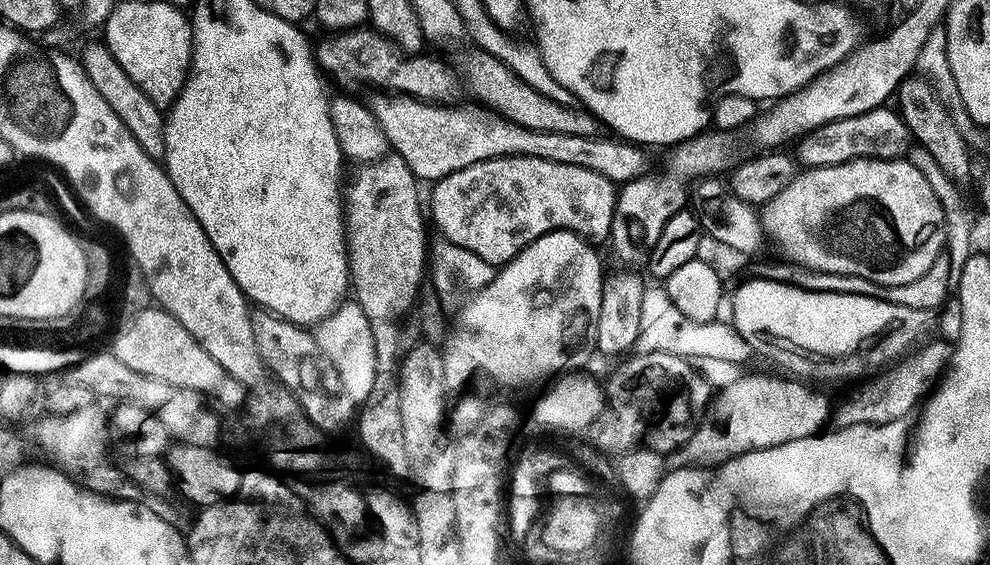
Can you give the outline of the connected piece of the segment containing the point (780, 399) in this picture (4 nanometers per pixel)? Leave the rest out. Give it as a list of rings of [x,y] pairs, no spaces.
[[[742,374],[736,382],[719,389],[714,400],[714,416],[716,412],[716,433],[705,450],[705,461],[727,462],[738,456],[747,456],[749,452],[761,452],[764,448],[778,448],[795,440],[819,436],[825,431],[824,423],[830,420],[830,406],[824,396],[815,396],[807,383],[796,378],[779,380],[776,376],[748,376]]]

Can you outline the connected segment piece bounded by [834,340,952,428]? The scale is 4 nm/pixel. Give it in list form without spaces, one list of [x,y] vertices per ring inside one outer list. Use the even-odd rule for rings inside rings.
[[[942,340],[930,342],[920,350],[915,349],[895,363],[892,370],[887,369],[880,374],[882,376],[854,391],[841,402],[837,410],[835,407],[835,425],[839,428],[849,428],[864,424],[891,424],[895,420],[905,419],[909,415],[908,412],[913,407],[914,410],[943,377],[951,361],[951,349],[951,345]]]

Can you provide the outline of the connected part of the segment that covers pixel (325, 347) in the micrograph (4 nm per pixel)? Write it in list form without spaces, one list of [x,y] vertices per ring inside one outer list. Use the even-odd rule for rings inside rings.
[[[341,302],[326,319],[315,325],[314,335],[326,358],[334,362],[334,370],[338,370],[338,378],[342,378],[346,394],[350,394],[357,406],[363,405],[370,398],[370,390],[374,390],[376,355],[374,334],[370,330],[366,314],[362,314],[362,306],[355,302]]]

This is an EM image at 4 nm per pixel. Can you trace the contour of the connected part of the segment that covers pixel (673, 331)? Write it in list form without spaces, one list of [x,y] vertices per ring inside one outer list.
[[[652,286],[647,289],[642,298],[642,318],[638,318],[638,338],[636,339],[635,351],[639,354],[674,354],[683,356],[685,360],[697,357],[713,357],[719,361],[736,363],[739,366],[750,357],[750,349],[746,338],[738,334],[736,325],[717,318],[710,322],[694,322],[694,318],[686,318],[674,302],[670,302],[668,293],[663,287]]]

